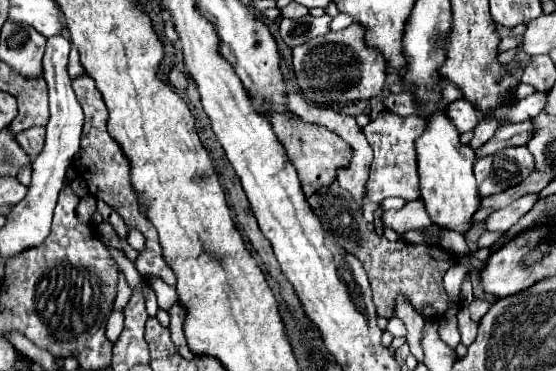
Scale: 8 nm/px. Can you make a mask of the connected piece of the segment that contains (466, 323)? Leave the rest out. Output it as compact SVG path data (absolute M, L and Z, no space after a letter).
M460 307L460 313L458 313L458 327L460 327L462 343L464 343L464 345L470 345L470 343L476 339L476 329L478 329L478 325L470 319L468 307Z

